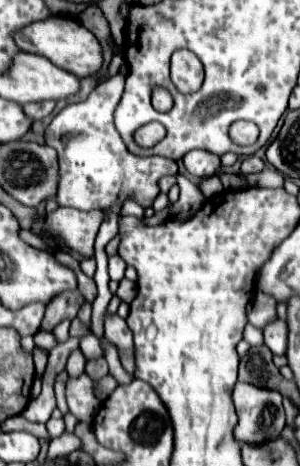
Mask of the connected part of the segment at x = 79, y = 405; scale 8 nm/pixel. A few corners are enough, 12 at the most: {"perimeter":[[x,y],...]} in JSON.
{"perimeter":[[88,373],[66,379],[69,411],[79,422],[94,419],[100,403]]}

